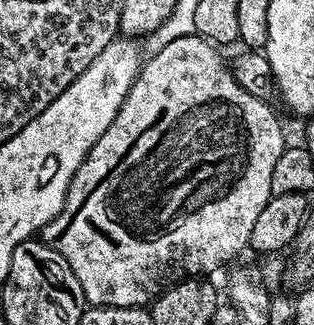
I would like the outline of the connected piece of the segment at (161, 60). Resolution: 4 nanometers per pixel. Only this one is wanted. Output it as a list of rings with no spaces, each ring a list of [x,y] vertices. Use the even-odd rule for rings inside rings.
[[[198,34],[181,36],[181,40],[173,40],[157,56],[146,59],[139,67],[139,74],[129,88],[113,124],[105,128],[105,132],[93,148],[85,156],[81,168],[73,176],[67,189],[65,204],[61,212],[41,231],[41,240],[46,246],[52,246],[58,254],[65,256],[69,268],[77,276],[77,284],[81,284],[81,292],[88,307],[93,306],[138,306],[146,307],[163,293],[168,283],[177,283],[187,278],[197,278],[210,275],[210,270],[218,268],[222,262],[235,258],[244,249],[250,247],[250,233],[257,216],[271,199],[270,180],[273,166],[285,149],[283,142],[283,126],[274,114],[272,103],[257,100],[257,96],[249,96],[241,84],[237,84],[228,59],[222,58],[215,43],[208,42]]]

